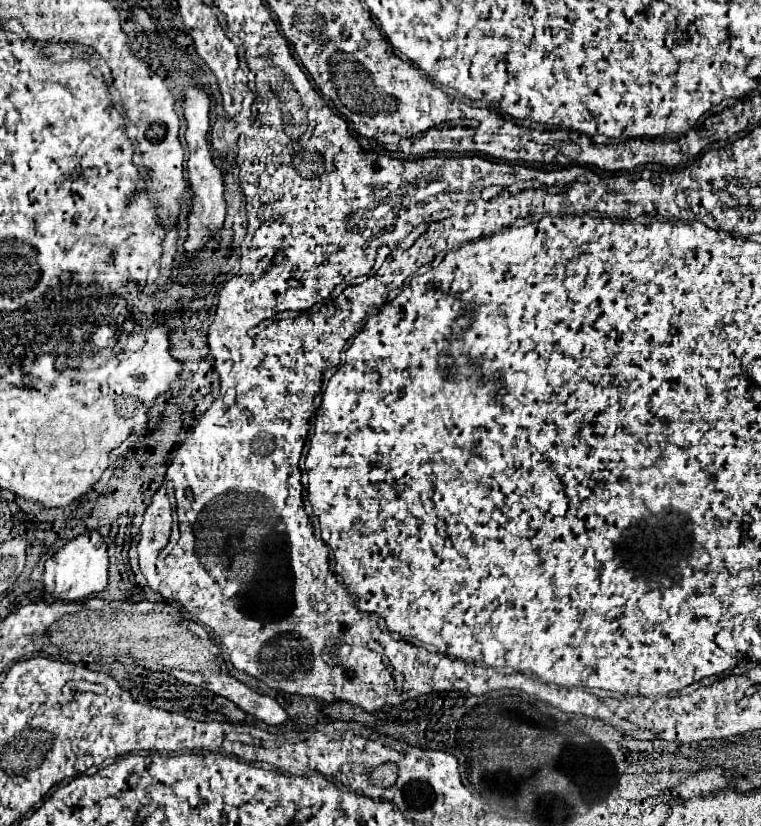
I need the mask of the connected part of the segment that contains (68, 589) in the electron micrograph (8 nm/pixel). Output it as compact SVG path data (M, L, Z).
M97 531L89 535L79 535L45 561L43 589L59 601L83 601L89 595L99 593L107 587L107 567L107 545L101 539L101 535Z

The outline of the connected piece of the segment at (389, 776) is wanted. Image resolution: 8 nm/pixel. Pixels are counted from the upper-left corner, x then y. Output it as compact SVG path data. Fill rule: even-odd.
M383 763L369 773L371 783L373 783L373 785L377 785L379 789L389 789L389 787L393 787L397 782L398 776L399 769L385 769L385 765L383 765Z

